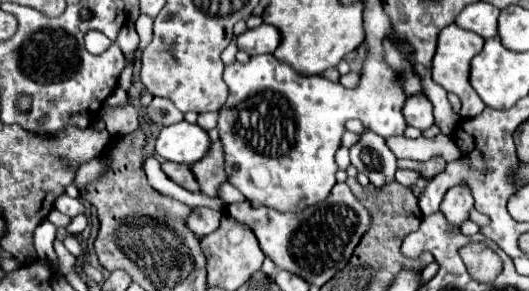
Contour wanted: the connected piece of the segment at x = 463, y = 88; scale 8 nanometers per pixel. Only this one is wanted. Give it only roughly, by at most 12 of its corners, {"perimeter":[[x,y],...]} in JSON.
{"perimeter":[[446,26],[438,36],[432,80],[462,102],[460,116],[484,110],[468,82],[482,36]]}

